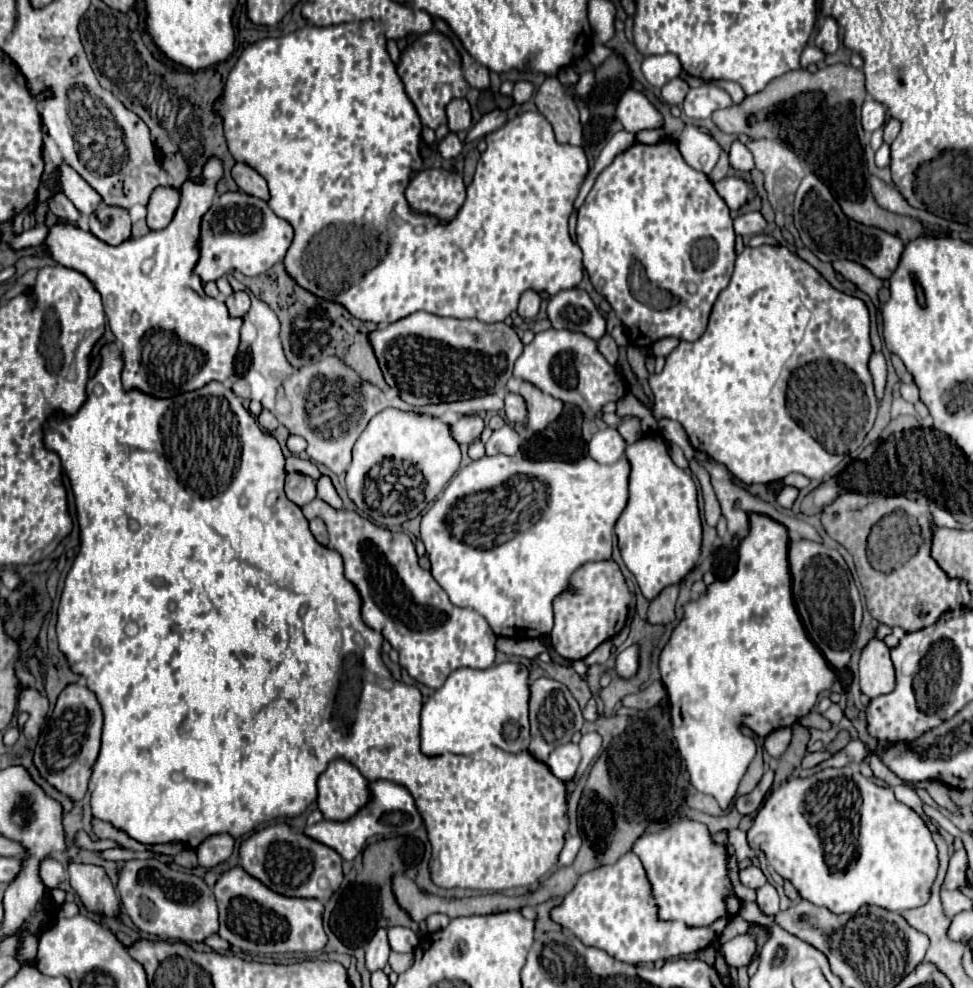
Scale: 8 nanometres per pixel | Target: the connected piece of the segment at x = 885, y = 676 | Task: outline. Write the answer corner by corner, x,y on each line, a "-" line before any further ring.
874,638
866,644
860,656
860,688
868,698
878,698
892,692
896,686
890,648

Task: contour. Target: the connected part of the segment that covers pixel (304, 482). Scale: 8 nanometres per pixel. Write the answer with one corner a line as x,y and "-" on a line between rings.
292,472
286,476
286,496
298,506
306,506
316,498
316,482
310,476

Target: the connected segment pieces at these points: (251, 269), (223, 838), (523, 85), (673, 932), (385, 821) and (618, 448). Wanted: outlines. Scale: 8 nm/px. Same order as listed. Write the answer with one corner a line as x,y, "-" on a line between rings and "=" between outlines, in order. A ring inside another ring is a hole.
226,192
226,196
214,200
210,212
202,218
200,260
194,272
198,272
204,284
218,280
232,270
240,270
246,276
258,276
284,258
292,238
292,226
284,218
278,218
264,200
244,192
=
218,834
218,836
210,836
208,840
204,840
196,854
198,854
198,864
202,868
214,868
222,862
226,862
234,852
234,838
230,834
=
522,80
522,82
518,82
518,84
514,86
512,98
514,98
516,104
524,104
524,102
528,102
528,98
532,96
532,92
534,92
534,86
532,86
530,82
=
628,852
616,864
600,866
580,876
576,888
564,896
562,906
552,910
552,918
574,932
586,946
600,948
626,964
648,964
660,958
682,958
708,948
710,942
720,938
730,916
738,914
740,898
732,896
726,904
728,916
716,920
710,928
686,928
680,920
658,920
658,912
650,904
650,884
646,884
642,862
634,852
=
380,780
380,782
372,782
370,790
372,790
372,802
366,808
362,808
354,818
350,818
346,822
322,820
314,826
306,826
304,834
310,836
312,840
336,850
344,860
354,860
362,852
362,848
370,836
376,836
376,834
380,834
380,836
404,836
404,834
412,834
414,830
424,826
424,820
418,812
418,806
416,806
416,802
414,802
414,798
406,786
=
604,428
594,434
588,444
590,456
600,464
614,464
618,458
624,456
626,440
620,436
616,428

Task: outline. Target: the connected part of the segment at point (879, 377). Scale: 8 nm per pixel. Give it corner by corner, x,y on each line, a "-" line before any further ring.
872,354
870,358
870,372
874,376
874,388
876,388
876,398
882,402
884,398
884,386
886,386
886,360
882,354

